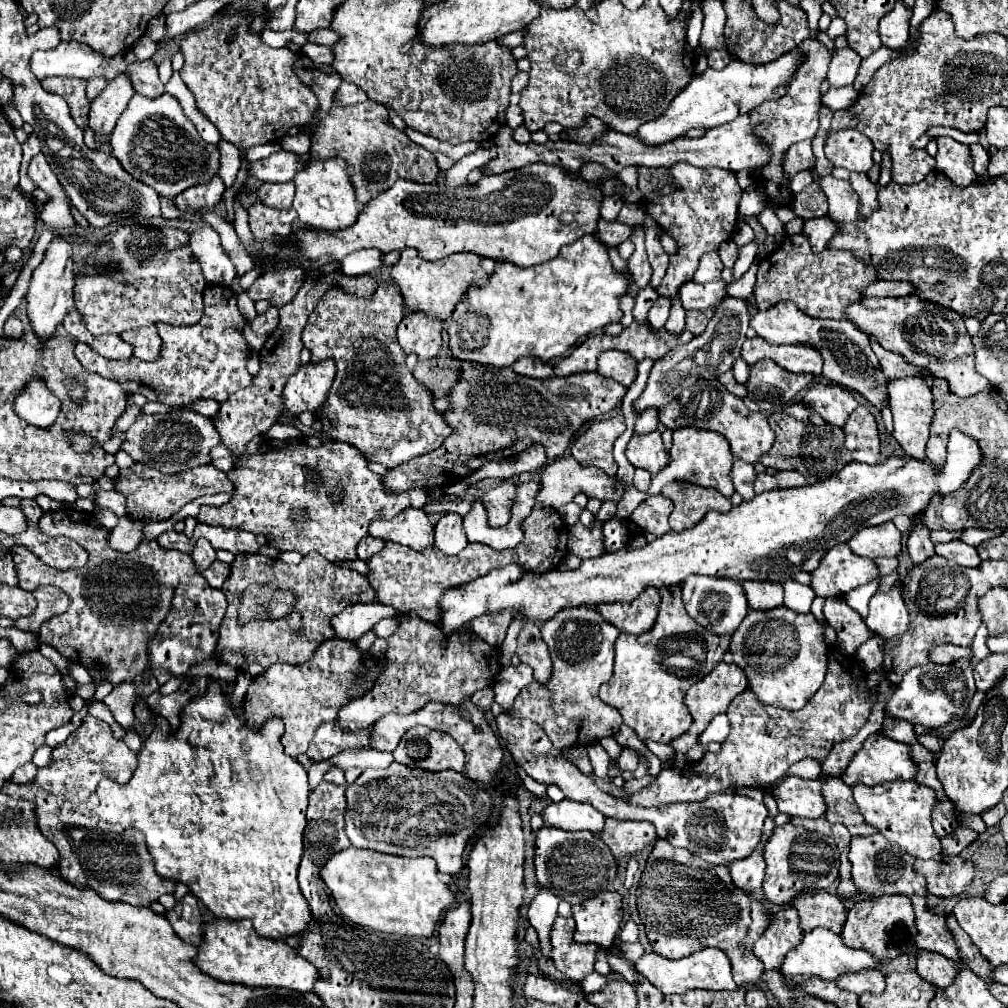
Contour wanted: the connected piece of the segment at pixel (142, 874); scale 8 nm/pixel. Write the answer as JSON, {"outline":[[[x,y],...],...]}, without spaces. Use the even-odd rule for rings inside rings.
{"outline":[[[87,715],[83,717],[81,727],[53,749],[51,765],[39,769],[31,785],[7,781],[1,791],[15,799],[35,801],[39,829],[57,847],[61,855],[57,871],[67,883],[77,889],[93,889],[107,901],[147,907],[163,893],[173,893],[175,881],[157,875],[143,835],[119,825],[109,825],[107,829],[107,823],[103,823],[95,811],[99,801],[95,793],[97,783],[109,775],[124,784],[131,779],[135,767],[137,755],[123,741],[117,741],[111,735],[111,727],[105,721]]]}

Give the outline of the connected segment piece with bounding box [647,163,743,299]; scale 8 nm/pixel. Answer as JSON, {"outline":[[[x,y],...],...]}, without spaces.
{"outline":[[[675,163],[671,167],[675,183],[681,187],[671,197],[655,197],[647,203],[647,213],[655,217],[661,231],[669,233],[677,241],[677,253],[669,255],[667,273],[657,287],[657,295],[673,299],[679,295],[679,287],[693,279],[699,259],[707,251],[719,249],[727,241],[737,223],[737,205],[741,201],[741,187],[737,183],[737,173],[719,167],[695,167],[689,163]]]}

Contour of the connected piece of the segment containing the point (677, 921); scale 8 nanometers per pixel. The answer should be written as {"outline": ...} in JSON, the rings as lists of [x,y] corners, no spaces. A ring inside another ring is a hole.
{"outline":[[[659,839],[637,887],[637,911],[655,953],[667,959],[683,959],[691,955],[693,949],[721,949],[731,957],[733,979],[741,987],[743,983],[759,981],[763,973],[763,963],[753,955],[753,943],[771,923],[771,915],[765,907],[747,897],[747,891],[733,885],[727,865],[711,865],[701,857],[687,853],[685,849],[675,849]],[[725,893],[735,899],[719,899]]]}

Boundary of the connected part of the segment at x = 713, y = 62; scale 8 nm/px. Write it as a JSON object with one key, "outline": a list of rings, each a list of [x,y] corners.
{"outline":[[[721,49],[721,51],[709,51],[707,53],[707,61],[709,61],[709,67],[723,69],[731,61],[731,57],[729,57],[727,49]]]}

